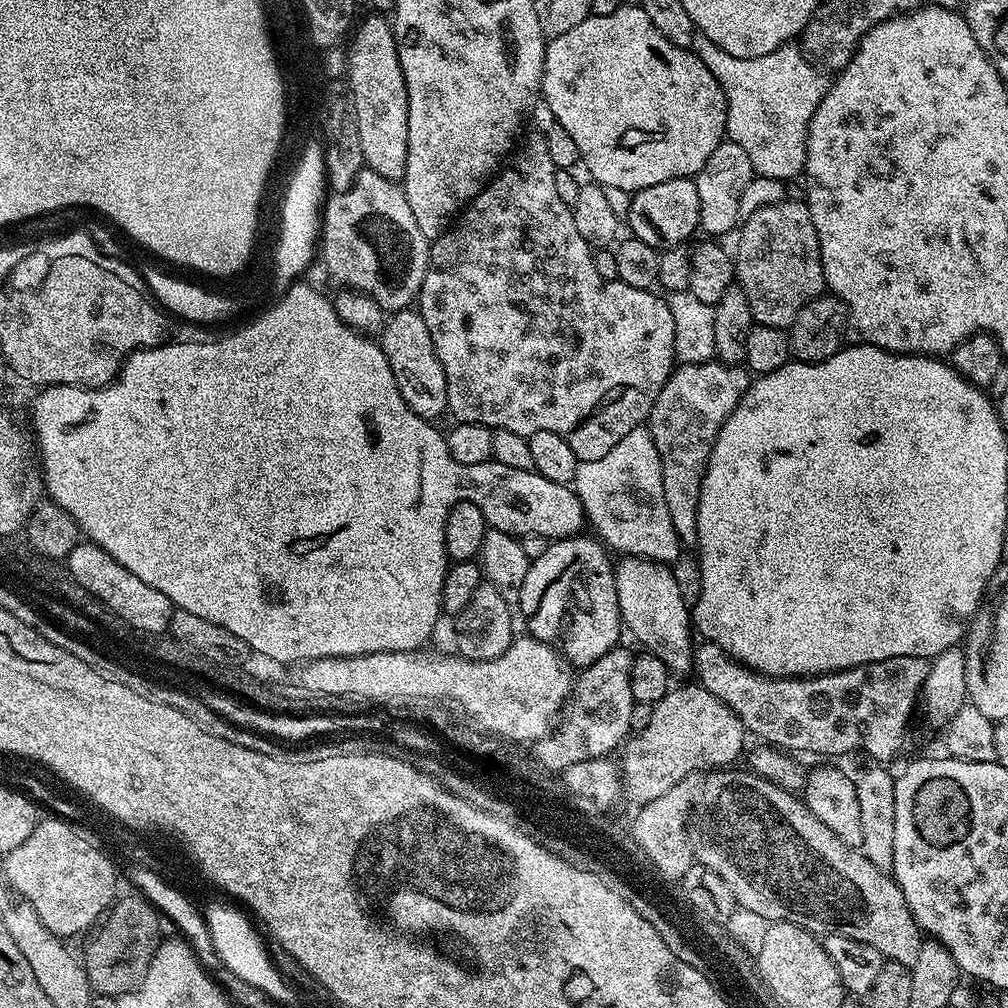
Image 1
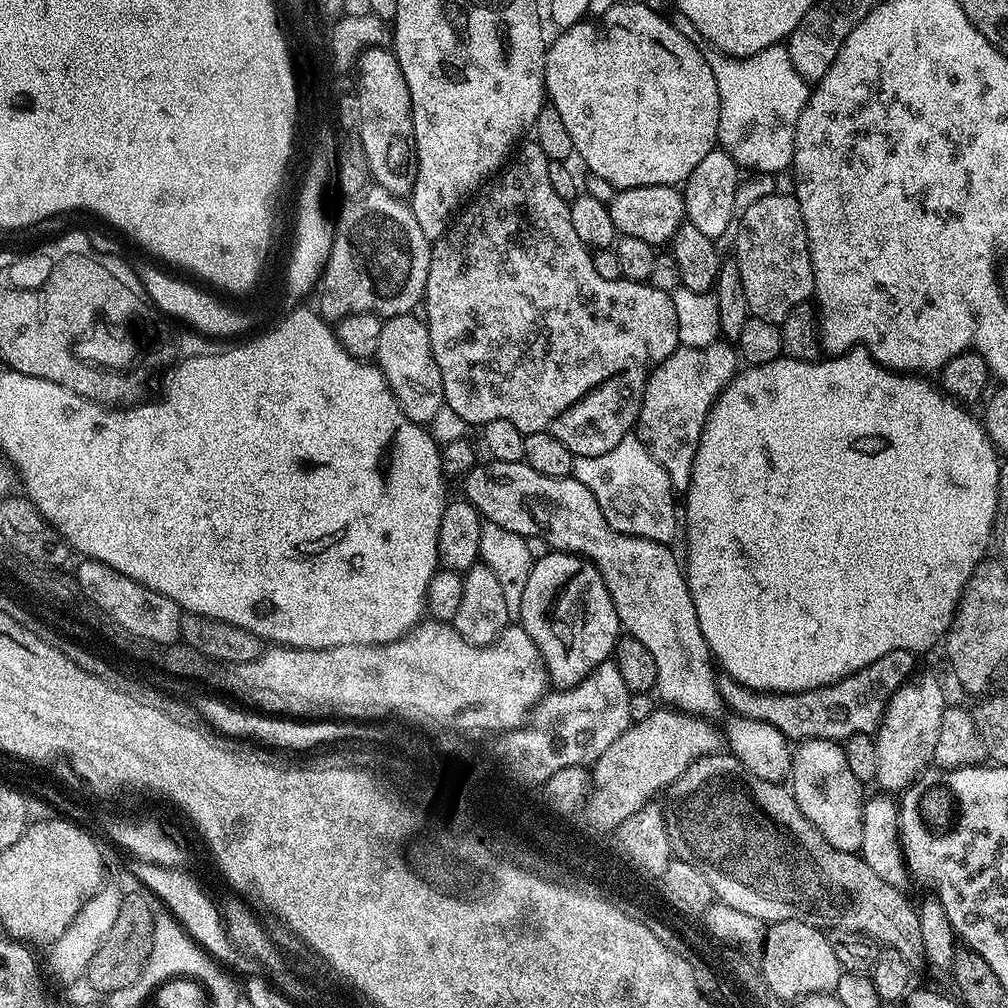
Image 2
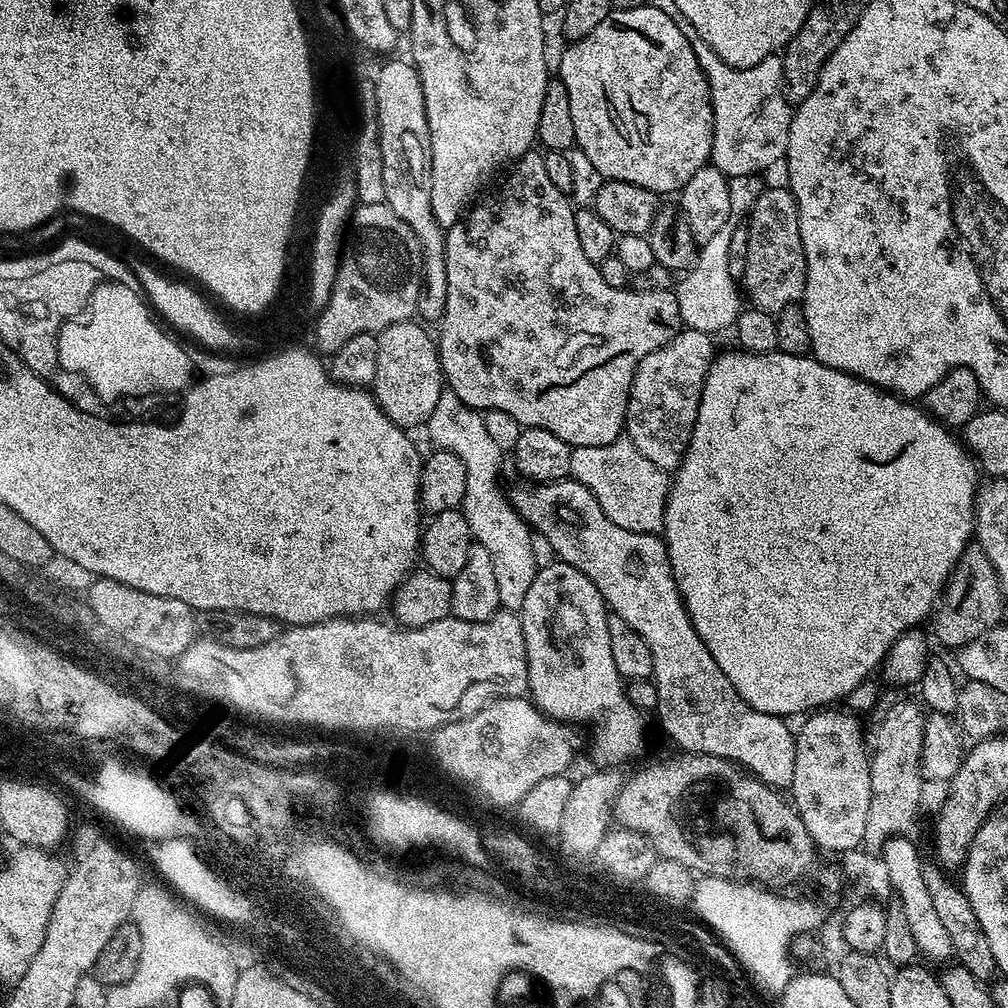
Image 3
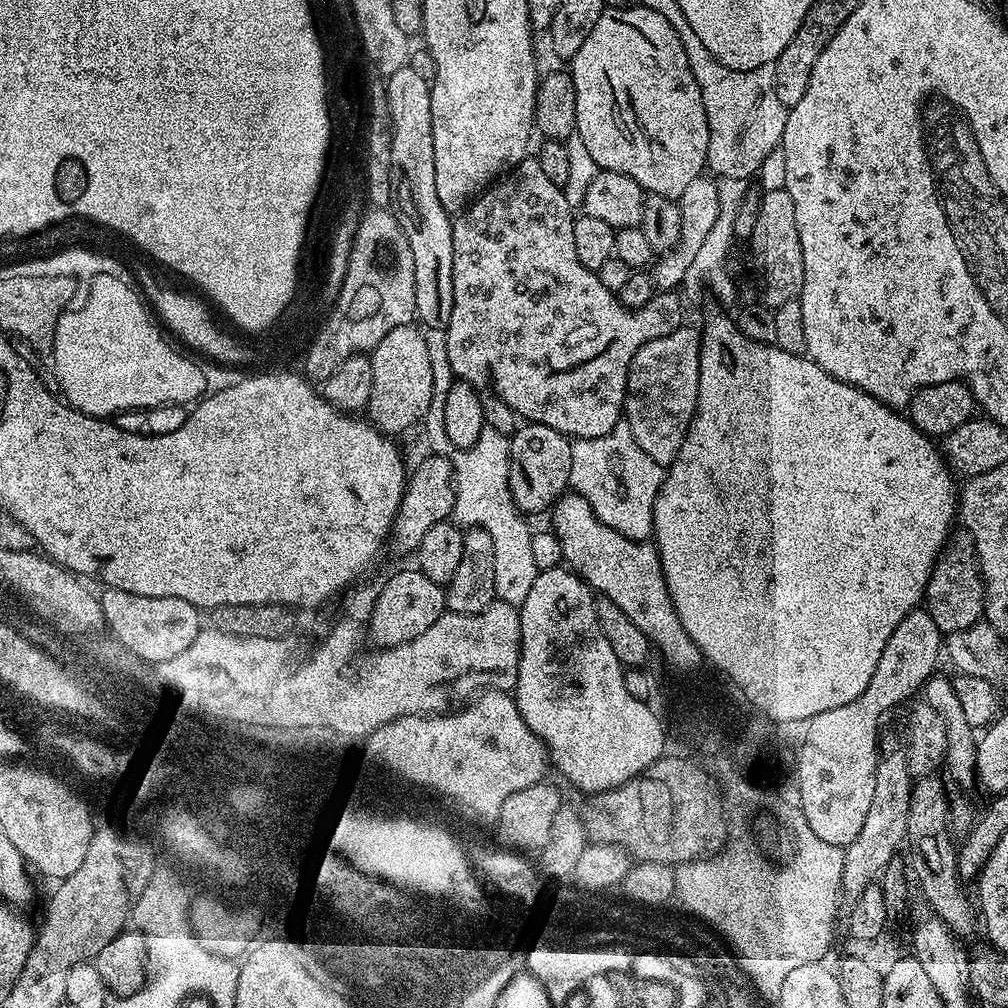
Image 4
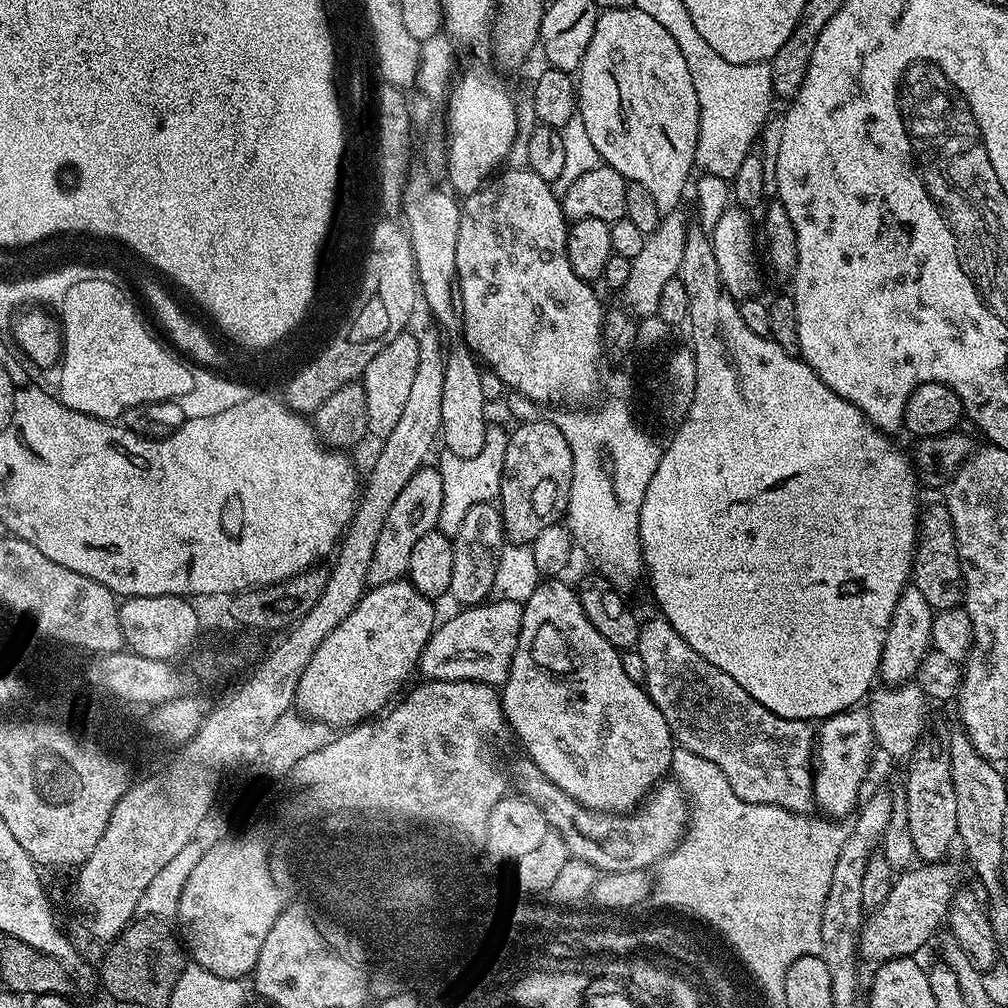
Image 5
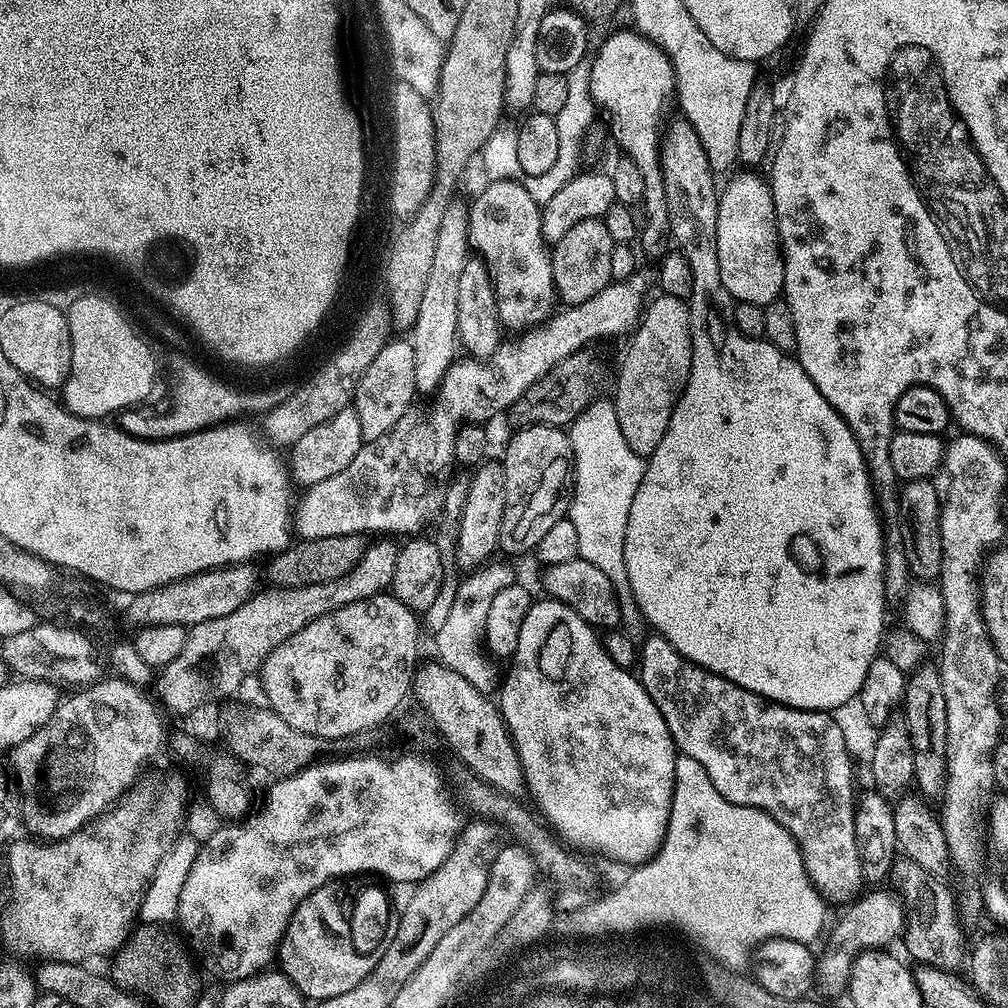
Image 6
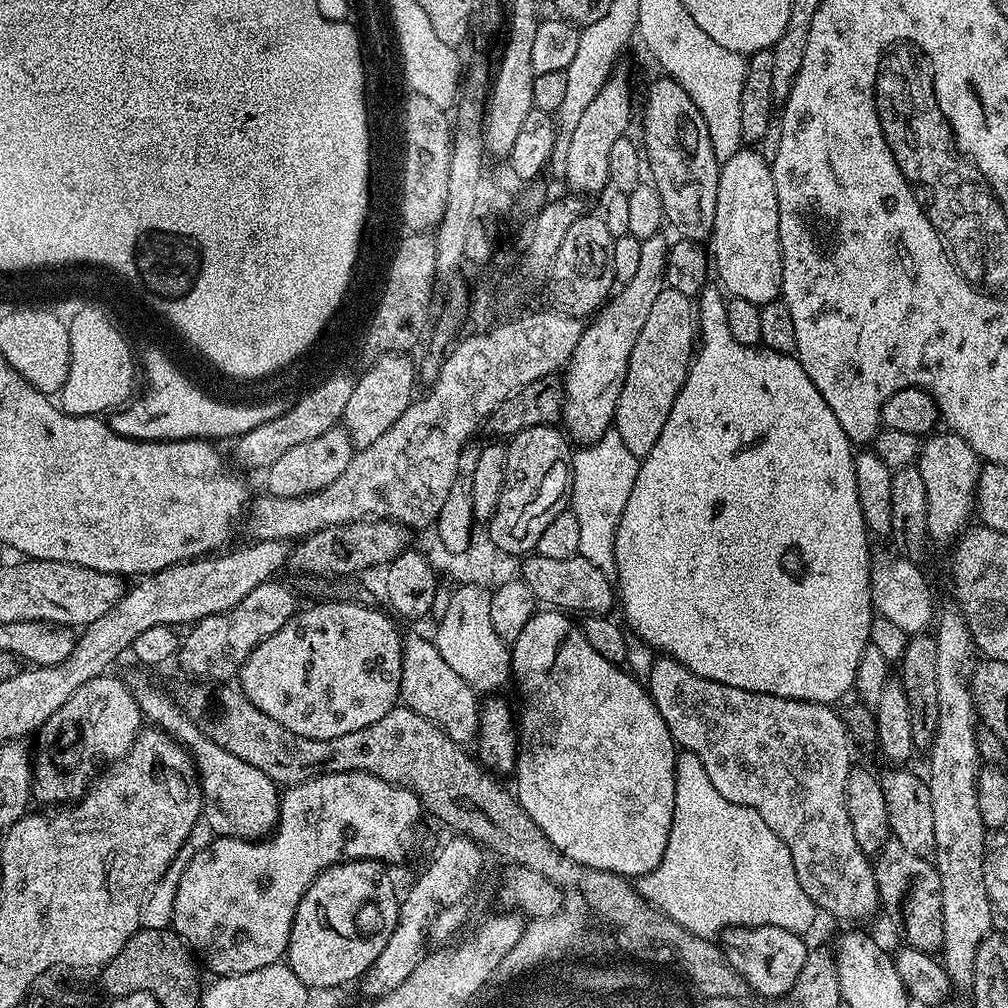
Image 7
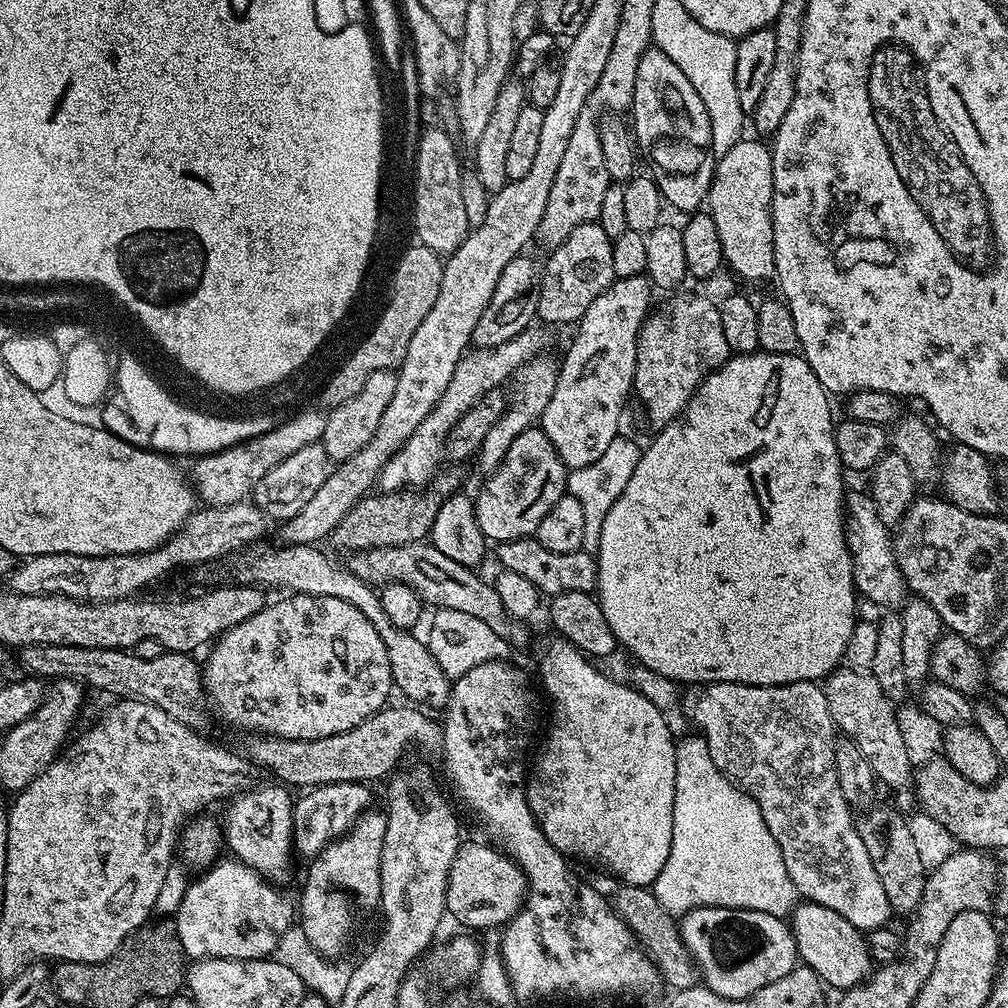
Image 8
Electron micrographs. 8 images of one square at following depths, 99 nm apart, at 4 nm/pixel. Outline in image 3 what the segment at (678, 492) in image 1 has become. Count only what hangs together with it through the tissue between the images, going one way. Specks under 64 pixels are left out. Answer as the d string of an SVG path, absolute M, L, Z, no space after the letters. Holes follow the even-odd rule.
M684 328L673 340L666 342L666 346L646 354L646 358L642 358L632 379L632 389L628 395L628 409L624 419L624 432L627 439L632 440L634 446L638 446L638 450L642 450L646 458L650 458L650 462L654 462L654 466L658 466L666 473L675 473L684 460L684 451L688 449L694 422L698 418L698 406L702 398L706 374L718 355L718 347L716 348L712 340L715 339L709 333Z

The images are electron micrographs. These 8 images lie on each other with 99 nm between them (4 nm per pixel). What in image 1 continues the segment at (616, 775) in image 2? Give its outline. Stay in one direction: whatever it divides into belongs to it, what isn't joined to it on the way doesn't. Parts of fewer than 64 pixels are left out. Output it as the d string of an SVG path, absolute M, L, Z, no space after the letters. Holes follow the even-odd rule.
M691 682L692 684L684 684L681 688L676 686L669 687L668 693L660 699L657 704L652 705L652 713L650 714L650 722L643 727L642 731L627 737L628 743L631 745L628 748L627 760L625 761L625 772L627 772L629 781L629 791L634 794L635 797L639 797L640 800L649 800L654 796L660 795L664 792L665 788L670 786L678 786L678 782L686 778L692 772L697 772L700 769L718 769L723 768L722 761L724 760L737 760L741 759L742 754L740 751L744 748L744 736L746 737L746 729L742 721L734 714L734 710L730 710L730 706L726 706L718 698L714 698L714 694L710 694L710 690L700 687L699 683Z

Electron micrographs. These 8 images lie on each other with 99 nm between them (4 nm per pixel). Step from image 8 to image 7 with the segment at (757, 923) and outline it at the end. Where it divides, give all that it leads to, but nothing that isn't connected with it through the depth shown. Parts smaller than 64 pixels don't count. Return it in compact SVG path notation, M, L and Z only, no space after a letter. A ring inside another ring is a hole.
M758 926L757 928L730 928L723 933L722 951L738 975L741 975L753 993L760 996L787 997L792 991L802 966L808 960L809 945L804 945L803 935L782 930L778 926Z

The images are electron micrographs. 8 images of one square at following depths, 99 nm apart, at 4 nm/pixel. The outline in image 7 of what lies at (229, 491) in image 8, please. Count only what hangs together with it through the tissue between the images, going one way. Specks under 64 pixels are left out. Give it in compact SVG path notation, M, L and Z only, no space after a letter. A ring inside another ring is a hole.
M333 374L310 390L293 408L281 411L278 418L263 422L248 433L239 437L236 443L236 460L244 468L260 468L266 470L282 454L286 454L294 446L302 442L310 442L310 438L318 438L318 434L326 434L326 430L337 427L344 419L346 402L350 402L350 394L354 383L353 377Z

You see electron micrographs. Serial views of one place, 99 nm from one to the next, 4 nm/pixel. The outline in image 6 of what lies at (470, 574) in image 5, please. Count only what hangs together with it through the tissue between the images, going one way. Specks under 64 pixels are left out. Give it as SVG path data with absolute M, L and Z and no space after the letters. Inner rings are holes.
M485 462L475 472L472 481L466 484L464 502L458 508L460 525L456 528L456 564L464 574L485 567L493 559L492 551L497 551L502 514L506 510L506 474L503 463Z

